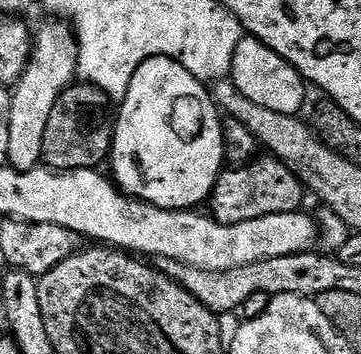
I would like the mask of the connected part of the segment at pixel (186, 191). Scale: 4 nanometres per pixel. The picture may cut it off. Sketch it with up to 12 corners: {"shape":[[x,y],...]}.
{"shape":[[140,63],[108,158],[127,197],[190,211],[227,160],[211,90]]}

